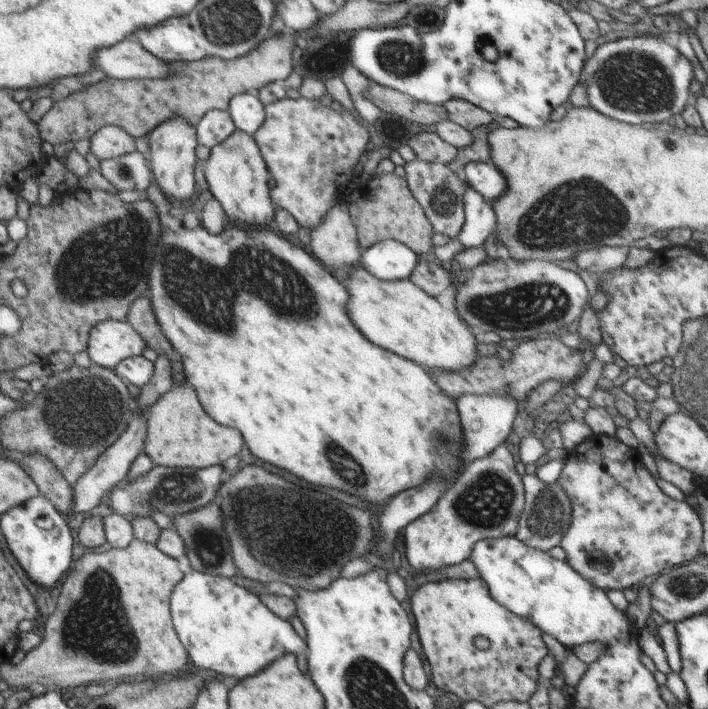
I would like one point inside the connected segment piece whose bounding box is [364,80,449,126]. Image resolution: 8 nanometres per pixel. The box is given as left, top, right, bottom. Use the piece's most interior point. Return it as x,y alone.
389,100

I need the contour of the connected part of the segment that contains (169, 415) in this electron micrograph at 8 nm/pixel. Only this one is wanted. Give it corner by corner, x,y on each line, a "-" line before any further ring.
173,385
147,410
146,418
143,450
156,467
188,467
203,473
212,466
221,467
246,446
236,428
222,426
202,408
195,388
189,385

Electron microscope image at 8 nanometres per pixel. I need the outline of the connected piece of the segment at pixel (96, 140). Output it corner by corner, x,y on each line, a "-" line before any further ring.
108,125
96,131
91,138
92,154
102,159
111,159
136,151
134,137
123,128

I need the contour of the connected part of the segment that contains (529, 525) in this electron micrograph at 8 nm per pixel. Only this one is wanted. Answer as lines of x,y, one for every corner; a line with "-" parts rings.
538,474
524,475
525,510
519,518
516,536
528,546
548,552
561,544
561,540
571,523
571,502
567,492
556,482
542,481

